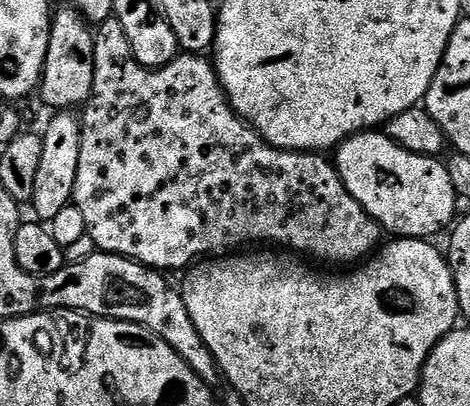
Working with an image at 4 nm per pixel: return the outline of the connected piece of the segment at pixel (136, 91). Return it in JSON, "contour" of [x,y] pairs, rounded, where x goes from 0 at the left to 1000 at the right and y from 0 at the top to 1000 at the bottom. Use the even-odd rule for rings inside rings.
{"contour":[[[236,44],[223,52],[202,71],[200,86],[204,91],[200,103],[200,222],[174,276],[166,441],[157,448],[153,500],[166,507],[166,517],[174,517],[174,537],[183,537],[187,559],[185,581],[200,591],[211,618],[230,621],[238,631],[264,631],[270,640],[291,640],[298,650],[309,650],[313,660],[334,665],[385,660],[391,665],[411,645],[423,643],[445,626],[460,626],[470,616],[509,613],[502,608],[523,599],[526,591],[572,591],[579,599],[572,603],[579,606],[615,601],[623,611],[615,611],[623,623],[657,621],[660,628],[674,631],[681,640],[700,640],[706,650],[740,650],[747,640],[766,638],[772,643],[811,599],[809,554],[796,537],[781,532],[774,525],[774,510],[740,475],[721,424],[715,421],[713,401],[681,379],[609,374],[600,365],[585,365],[583,357],[568,355],[545,328],[543,315],[534,305],[526,305],[494,268],[485,234],[468,209],[468,185],[460,177],[460,160],[440,135],[391,128],[368,143],[353,163],[313,167],[302,163],[302,153],[294,153],[294,143],[285,143],[285,133],[277,123],[277,103],[268,94],[268,74],[260,74],[253,49]]]}

